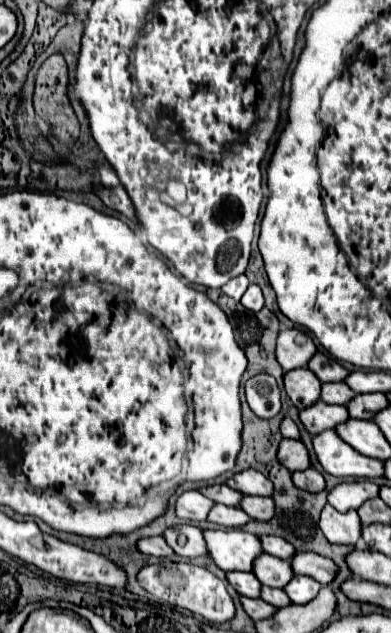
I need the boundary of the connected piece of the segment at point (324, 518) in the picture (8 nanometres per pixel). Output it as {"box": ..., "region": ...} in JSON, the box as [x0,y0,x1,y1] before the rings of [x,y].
{"box":[319,504,361,544],"region":[[[327,504],[321,512],[319,526],[333,544],[357,544],[361,538],[361,520],[355,510],[341,514],[331,504]]]}

